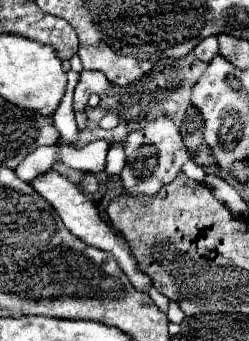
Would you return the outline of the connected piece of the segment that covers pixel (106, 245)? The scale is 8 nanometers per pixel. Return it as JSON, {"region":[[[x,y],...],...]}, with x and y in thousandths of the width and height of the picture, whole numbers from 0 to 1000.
{"region":[[[193,496],[185,507],[137,519],[137,525],[120,531],[120,543],[137,543],[137,554],[233,619],[233,630],[249,636],[249,648],[257,648],[257,660],[273,666],[273,677],[289,677],[313,701],[329,701],[337,713],[353,713],[353,718],[369,718],[369,724],[394,724],[394,730],[410,730],[410,736],[442,736],[442,742],[458,748],[466,771],[482,777],[482,789],[514,806],[522,830],[530,830],[546,848],[578,853],[578,859],[594,853],[594,842],[610,836],[610,824],[594,818],[594,806],[578,806],[578,801],[562,801],[562,795],[546,789],[546,760],[538,760],[538,748],[530,748],[530,736],[522,736],[506,701],[498,701],[482,683],[466,683],[466,672],[450,672],[450,666],[402,636],[402,625],[394,625],[378,589],[369,589],[353,572],[321,566],[321,554],[313,554],[289,531],[273,531],[257,513],[241,513],[241,507],[217,501],[217,496]]]}

